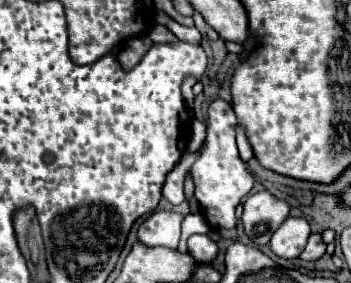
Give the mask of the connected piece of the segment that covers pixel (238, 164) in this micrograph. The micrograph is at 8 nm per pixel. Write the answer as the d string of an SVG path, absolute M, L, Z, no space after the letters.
M215 98L209 104L207 110L207 140L203 150L199 152L199 158L193 162L189 174L195 184L195 198L199 206L203 208L203 216L209 222L211 228L235 228L235 210L243 196L247 196L253 188L253 174L247 170L247 166L241 162L237 144L235 144L235 128L237 118L233 114L233 108L229 102Z

